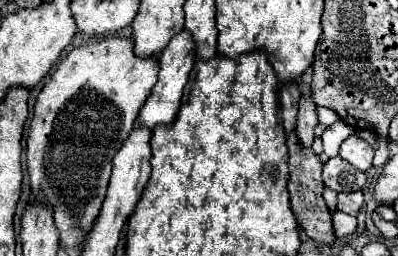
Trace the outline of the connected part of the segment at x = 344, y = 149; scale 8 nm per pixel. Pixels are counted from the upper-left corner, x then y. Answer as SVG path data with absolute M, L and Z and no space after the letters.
M351 134L343 144L341 144L341 152L339 156L347 162L351 162L355 168L367 172L373 166L373 148L359 138L357 134Z

